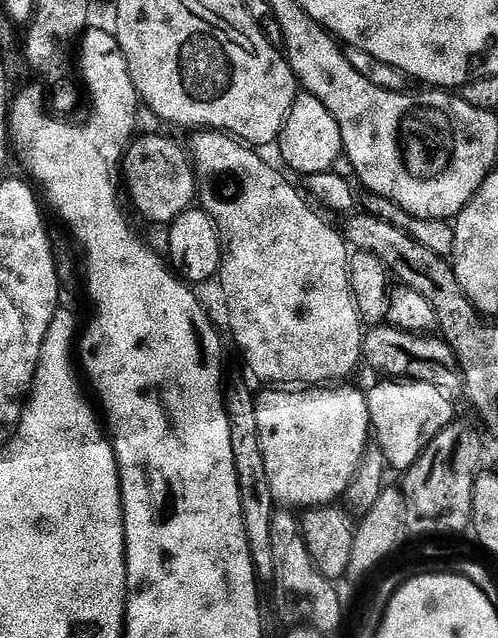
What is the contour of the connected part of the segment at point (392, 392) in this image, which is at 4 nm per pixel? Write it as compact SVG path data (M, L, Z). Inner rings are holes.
M411 381L380 382L384 383L376 383L366 391L374 439L380 442L378 451L383 462L404 473L420 460L421 453L440 433L452 426L452 403L443 395L445 392L434 385Z

